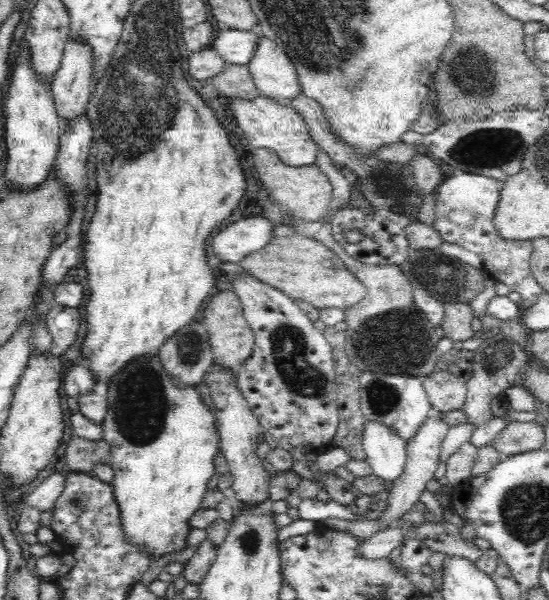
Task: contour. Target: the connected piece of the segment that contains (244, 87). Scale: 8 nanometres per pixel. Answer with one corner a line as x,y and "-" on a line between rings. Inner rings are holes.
223,65
221,71
210,77
209,82
221,95
232,99
251,100
260,95
246,65

